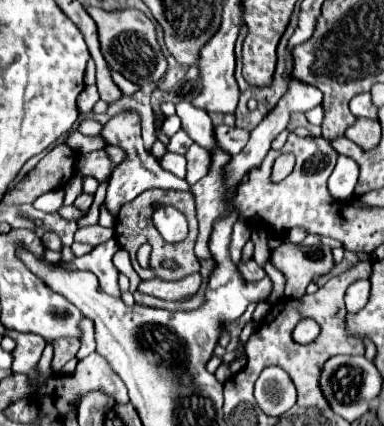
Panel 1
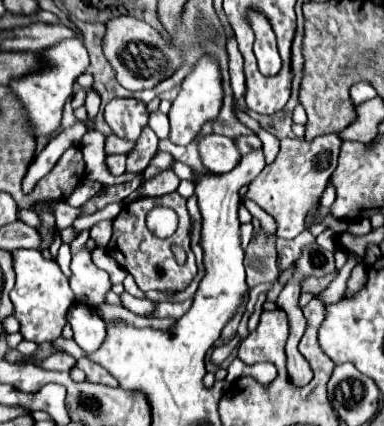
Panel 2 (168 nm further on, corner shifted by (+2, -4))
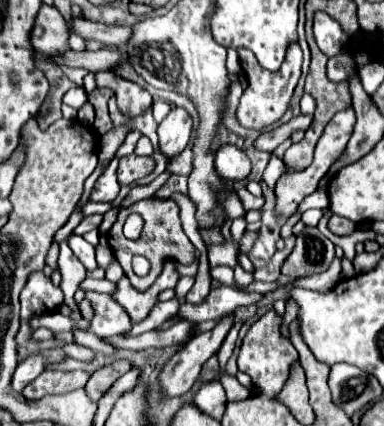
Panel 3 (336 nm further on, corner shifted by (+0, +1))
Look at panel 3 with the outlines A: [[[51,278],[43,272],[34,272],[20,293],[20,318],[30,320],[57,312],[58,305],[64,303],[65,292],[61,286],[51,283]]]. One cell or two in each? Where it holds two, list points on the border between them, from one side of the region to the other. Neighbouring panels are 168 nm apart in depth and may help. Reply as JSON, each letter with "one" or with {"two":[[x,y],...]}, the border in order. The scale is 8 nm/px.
{"A":"one"}

